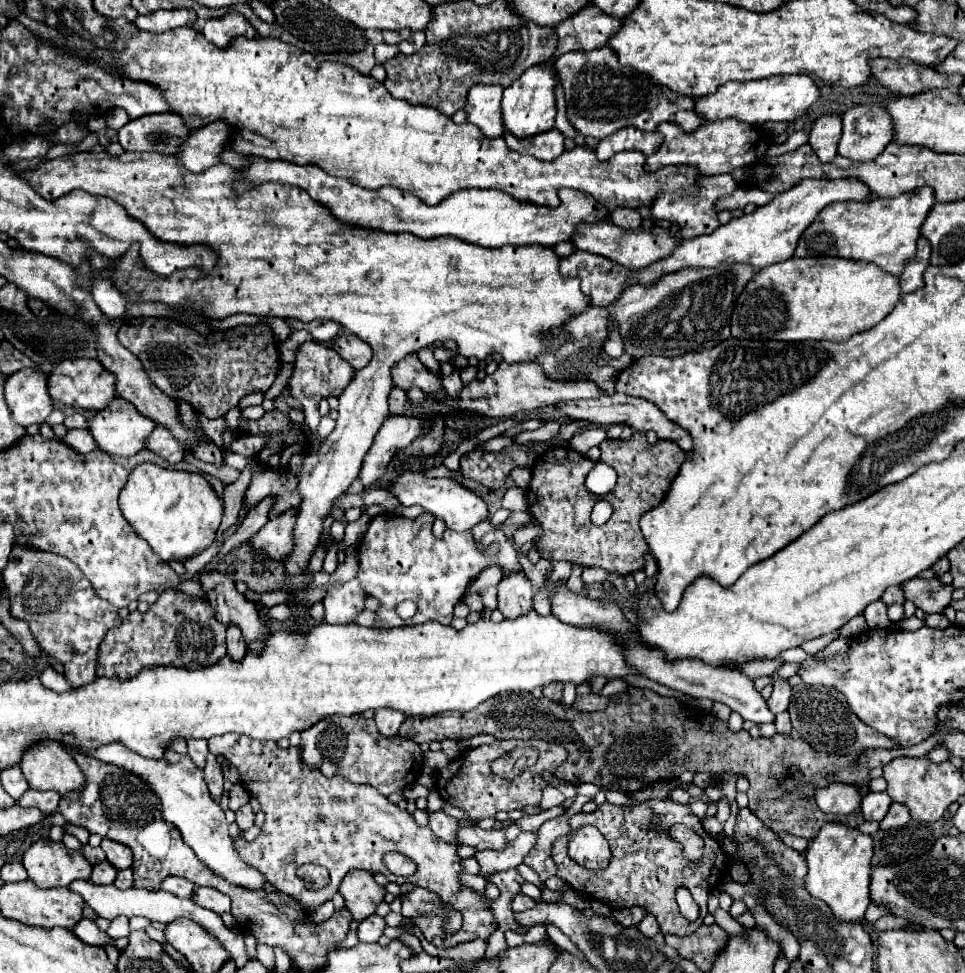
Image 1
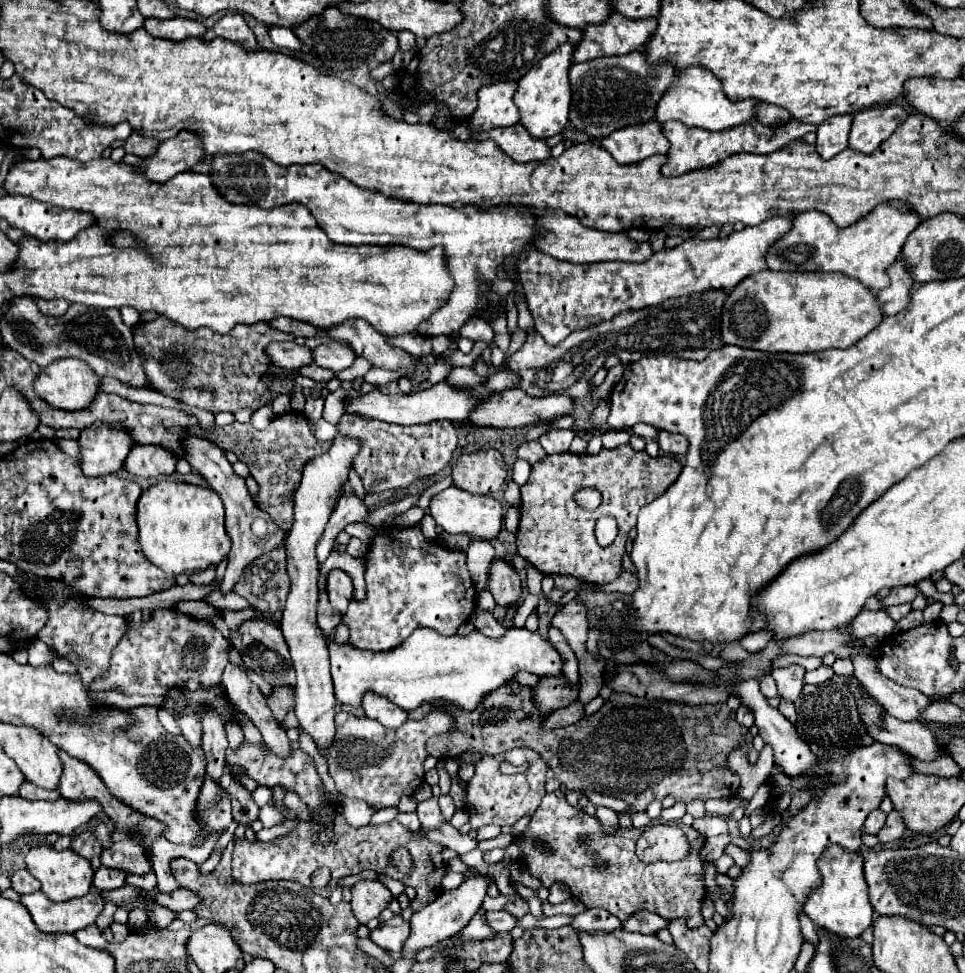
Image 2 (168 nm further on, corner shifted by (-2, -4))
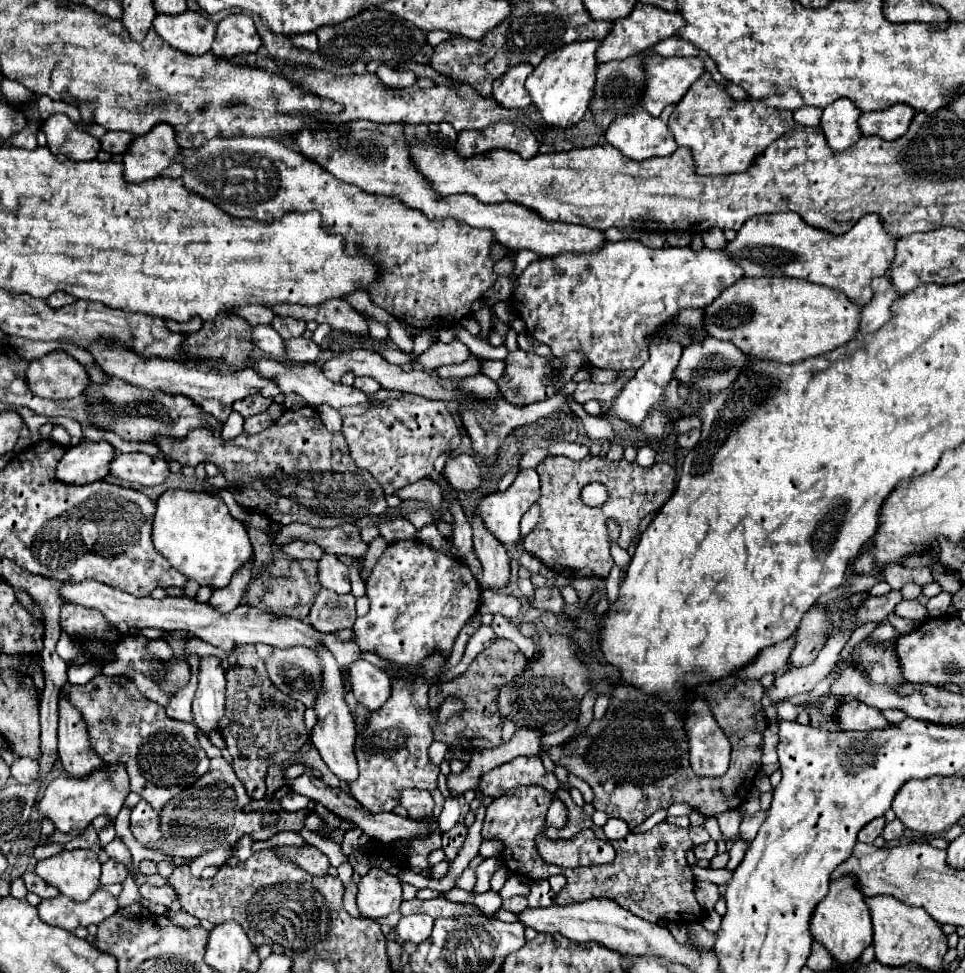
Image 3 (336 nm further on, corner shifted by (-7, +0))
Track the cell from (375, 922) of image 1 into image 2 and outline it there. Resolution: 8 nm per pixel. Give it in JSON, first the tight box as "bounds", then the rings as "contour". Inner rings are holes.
{"bounds":[370,916,410,952],"contour":[[[394,916],[370,932],[372,942],[392,952],[400,952],[408,936],[410,936],[410,922],[406,922],[402,916]]]}

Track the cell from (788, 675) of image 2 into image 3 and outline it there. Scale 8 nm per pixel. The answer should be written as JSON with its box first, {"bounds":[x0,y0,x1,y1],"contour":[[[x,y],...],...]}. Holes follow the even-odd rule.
{"bounds":[791,608,827,666],"contour":[[[811,608],[805,612],[801,626],[797,630],[797,646],[791,652],[791,666],[809,666],[819,650],[825,644],[825,632],[827,632],[827,612],[819,608]]]}

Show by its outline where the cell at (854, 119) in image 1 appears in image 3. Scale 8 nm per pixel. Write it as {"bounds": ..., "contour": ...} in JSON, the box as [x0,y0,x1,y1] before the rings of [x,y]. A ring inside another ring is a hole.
{"bounds":[859,104,915,140],"contour":[[[895,104],[883,110],[867,112],[859,116],[859,128],[863,136],[881,136],[883,140],[895,140],[909,128],[915,110],[907,104]]]}

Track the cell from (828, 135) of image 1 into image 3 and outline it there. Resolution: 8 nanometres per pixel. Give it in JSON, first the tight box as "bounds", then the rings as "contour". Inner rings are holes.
{"bounds":[821,98,861,152],"contour":[[[839,98],[823,110],[821,128],[831,150],[843,152],[861,138],[861,132],[857,126],[859,114],[861,110],[847,98]]]}

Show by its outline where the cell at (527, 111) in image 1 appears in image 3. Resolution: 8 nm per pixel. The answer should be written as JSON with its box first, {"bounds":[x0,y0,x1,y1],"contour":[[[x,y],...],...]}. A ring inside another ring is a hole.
{"bounds":[525,40,599,130],"contour":[[[597,40],[571,42],[547,54],[545,60],[527,78],[525,88],[547,126],[565,130],[575,126],[583,118],[593,94],[593,86],[595,86],[595,66],[597,66],[595,50],[597,48],[599,48]]]}

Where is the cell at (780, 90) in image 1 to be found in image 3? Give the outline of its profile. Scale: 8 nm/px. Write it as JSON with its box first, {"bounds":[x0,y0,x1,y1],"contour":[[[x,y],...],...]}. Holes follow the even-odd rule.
{"bounds":[641,56,705,116],"contour":[[[703,56],[691,58],[647,58],[647,88],[641,106],[659,116],[665,106],[677,104],[687,88],[691,88],[705,74]]]}

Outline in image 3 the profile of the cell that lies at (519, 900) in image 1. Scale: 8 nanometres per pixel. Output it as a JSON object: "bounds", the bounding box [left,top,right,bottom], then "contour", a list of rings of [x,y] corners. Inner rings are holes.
{"bounds":[501,896,527,914],"contour":[[[513,896],[513,898],[505,900],[501,908],[503,908],[503,910],[511,910],[511,912],[517,912],[517,914],[519,914],[519,912],[527,910],[527,898],[523,898],[523,896]]]}

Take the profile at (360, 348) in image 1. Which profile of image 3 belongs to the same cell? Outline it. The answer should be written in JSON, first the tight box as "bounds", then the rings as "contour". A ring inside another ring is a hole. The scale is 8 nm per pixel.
{"bounds":[285,338,321,364],"contour":[[[291,338],[285,342],[287,344],[287,352],[289,352],[289,360],[297,362],[297,364],[309,364],[309,362],[317,362],[321,356],[321,346],[317,346],[313,340],[307,338]]]}

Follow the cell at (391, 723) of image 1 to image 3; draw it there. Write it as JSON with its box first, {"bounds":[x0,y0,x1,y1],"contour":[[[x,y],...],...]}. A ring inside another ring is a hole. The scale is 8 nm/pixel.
{"bounds":[349,660,391,712],"contour":[[[357,660],[351,664],[349,682],[351,682],[351,690],[355,692],[355,698],[359,700],[359,704],[363,704],[371,712],[379,710],[391,696],[389,676],[381,668],[365,660]]]}

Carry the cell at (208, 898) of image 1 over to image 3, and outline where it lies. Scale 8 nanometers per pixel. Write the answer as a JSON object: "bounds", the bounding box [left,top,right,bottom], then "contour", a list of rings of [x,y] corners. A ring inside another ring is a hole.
{"bounds":[139,884,177,906],"contour":[[[143,884],[141,888],[139,888],[139,892],[141,892],[141,896],[145,896],[147,900],[151,900],[151,902],[157,902],[157,904],[163,904],[163,906],[171,906],[175,900],[177,900],[177,894],[175,894],[175,888],[173,886],[161,886],[161,888],[157,888],[157,886],[149,886],[149,884]]]}

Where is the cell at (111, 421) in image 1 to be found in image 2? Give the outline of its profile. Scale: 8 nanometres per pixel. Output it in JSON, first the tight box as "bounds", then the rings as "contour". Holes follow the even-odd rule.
{"bounds":[80,426,132,478],"contour":[[[94,426],[82,430],[80,438],[80,470],[88,478],[114,474],[122,468],[126,454],[132,450],[130,438],[122,430],[106,430],[106,426]]]}

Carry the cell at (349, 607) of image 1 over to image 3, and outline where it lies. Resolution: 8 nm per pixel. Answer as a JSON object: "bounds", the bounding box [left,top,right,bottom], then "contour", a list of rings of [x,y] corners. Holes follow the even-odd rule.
{"bounds":[319,554,351,594],"contour":[[[325,554],[319,560],[319,582],[321,586],[337,592],[337,594],[349,594],[351,582],[349,582],[349,568],[337,560],[333,554]]]}

